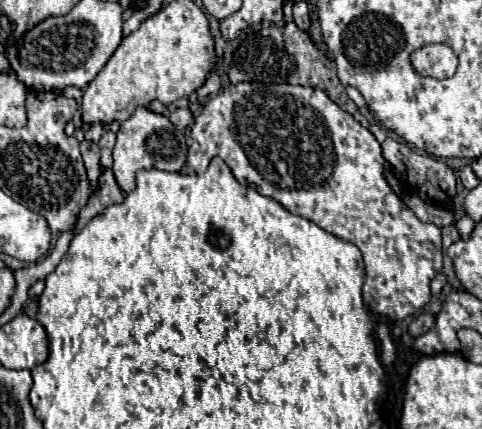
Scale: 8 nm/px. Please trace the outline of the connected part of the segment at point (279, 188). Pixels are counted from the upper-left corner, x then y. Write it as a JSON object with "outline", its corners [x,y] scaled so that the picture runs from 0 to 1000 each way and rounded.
{"outline":[[[500,191],[438,224],[396,298],[396,331],[376,403],[425,401],[442,364],[471,378],[492,424],[508,434],[529,429],[537,452],[575,466],[600,494],[737,569],[757,611],[753,704],[766,723],[799,732],[811,746],[836,746],[894,699],[890,657],[919,625],[915,536],[902,522],[873,517],[807,438],[795,410],[799,373],[778,317],[724,261],[707,256],[670,210],[604,196]]]}

